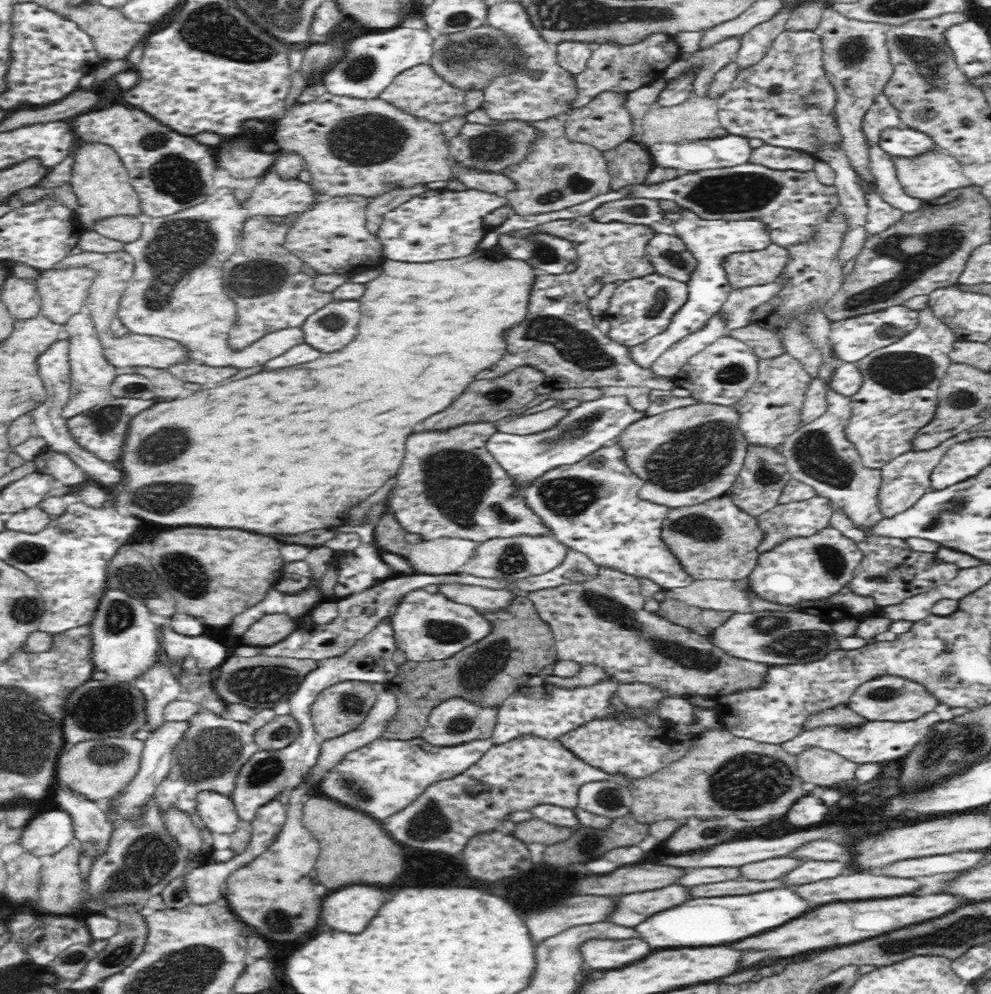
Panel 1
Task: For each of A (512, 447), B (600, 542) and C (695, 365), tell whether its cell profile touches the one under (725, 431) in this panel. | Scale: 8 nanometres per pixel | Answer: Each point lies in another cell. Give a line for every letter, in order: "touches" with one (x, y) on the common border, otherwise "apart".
A: touches (626, 427)
B: touches (641, 479)
C: touches (715, 403)

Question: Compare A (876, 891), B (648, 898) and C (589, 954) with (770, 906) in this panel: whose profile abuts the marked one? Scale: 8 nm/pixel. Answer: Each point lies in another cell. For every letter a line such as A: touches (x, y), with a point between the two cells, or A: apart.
A: touches (800, 898)
B: touches (660, 911)
C: touches (645, 943)

